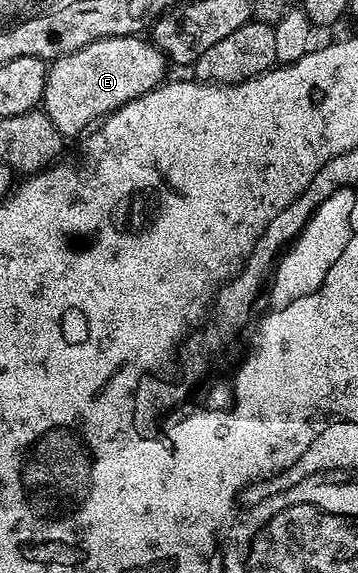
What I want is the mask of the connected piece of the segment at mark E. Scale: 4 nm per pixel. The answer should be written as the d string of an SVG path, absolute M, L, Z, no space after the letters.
M114 36L113 38L99 38L90 44L86 44L81 50L75 50L55 59L48 67L46 76L46 88L44 89L44 101L42 109L50 116L54 128L65 139L75 139L83 135L89 128L122 108L130 100L150 92L165 81L164 66L166 59L164 53L144 36Z

